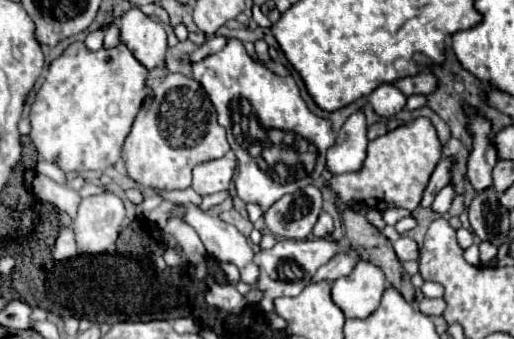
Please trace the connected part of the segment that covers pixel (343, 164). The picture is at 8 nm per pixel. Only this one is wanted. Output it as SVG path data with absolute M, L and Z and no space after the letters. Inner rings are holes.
M359 110L347 118L341 126L335 146L327 152L327 168L331 174L355 172L363 166L367 148L367 122L365 114Z

